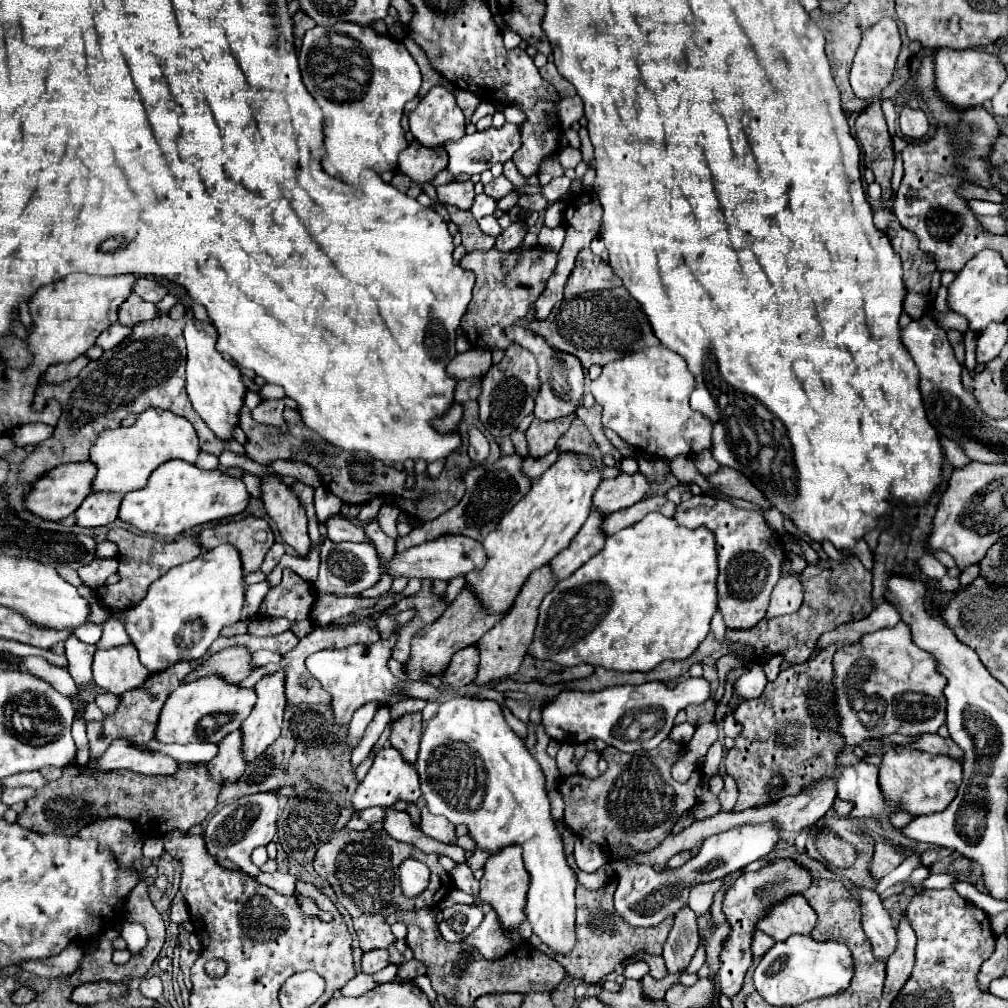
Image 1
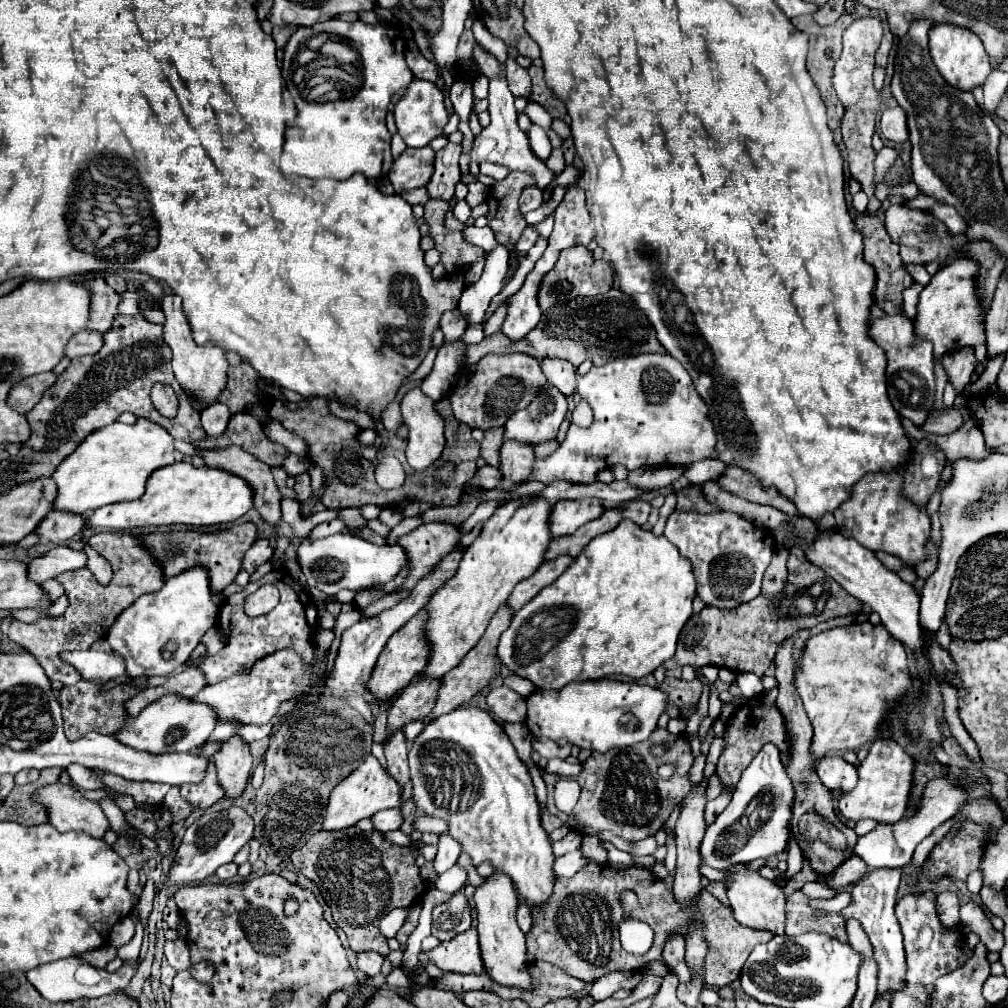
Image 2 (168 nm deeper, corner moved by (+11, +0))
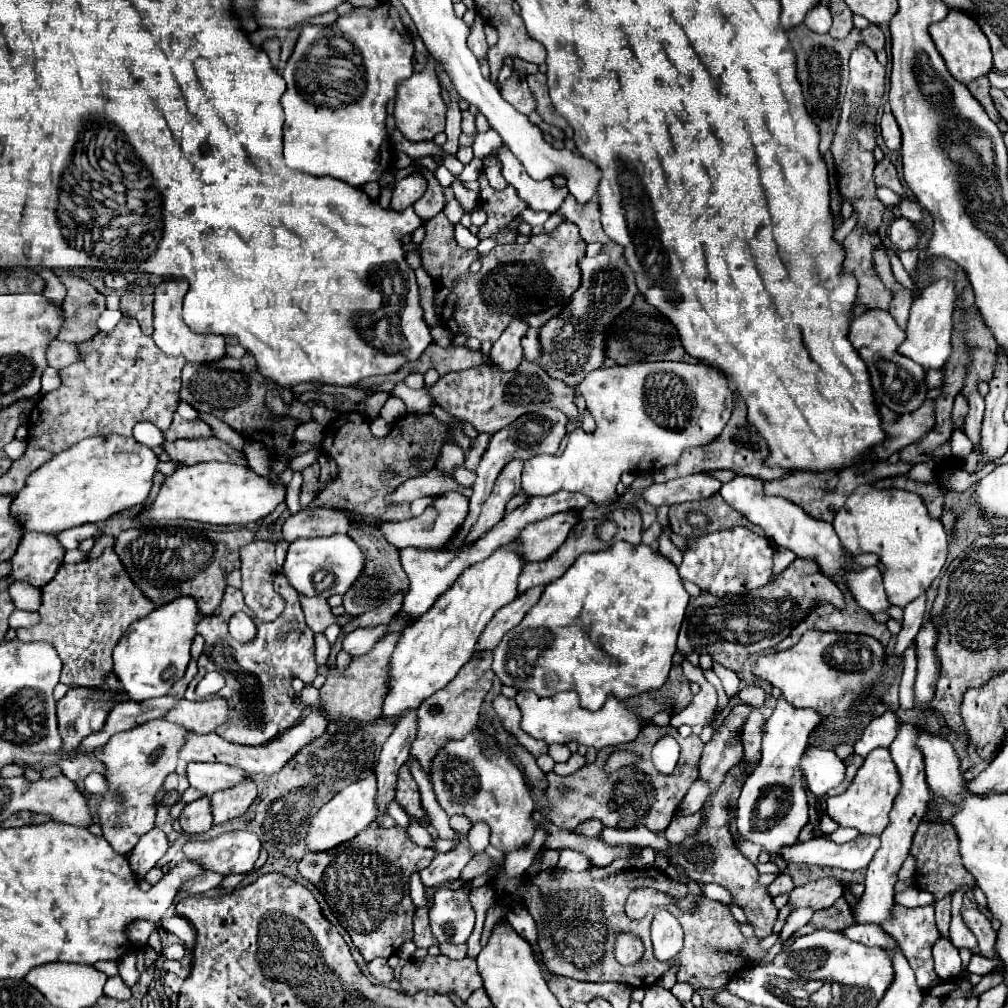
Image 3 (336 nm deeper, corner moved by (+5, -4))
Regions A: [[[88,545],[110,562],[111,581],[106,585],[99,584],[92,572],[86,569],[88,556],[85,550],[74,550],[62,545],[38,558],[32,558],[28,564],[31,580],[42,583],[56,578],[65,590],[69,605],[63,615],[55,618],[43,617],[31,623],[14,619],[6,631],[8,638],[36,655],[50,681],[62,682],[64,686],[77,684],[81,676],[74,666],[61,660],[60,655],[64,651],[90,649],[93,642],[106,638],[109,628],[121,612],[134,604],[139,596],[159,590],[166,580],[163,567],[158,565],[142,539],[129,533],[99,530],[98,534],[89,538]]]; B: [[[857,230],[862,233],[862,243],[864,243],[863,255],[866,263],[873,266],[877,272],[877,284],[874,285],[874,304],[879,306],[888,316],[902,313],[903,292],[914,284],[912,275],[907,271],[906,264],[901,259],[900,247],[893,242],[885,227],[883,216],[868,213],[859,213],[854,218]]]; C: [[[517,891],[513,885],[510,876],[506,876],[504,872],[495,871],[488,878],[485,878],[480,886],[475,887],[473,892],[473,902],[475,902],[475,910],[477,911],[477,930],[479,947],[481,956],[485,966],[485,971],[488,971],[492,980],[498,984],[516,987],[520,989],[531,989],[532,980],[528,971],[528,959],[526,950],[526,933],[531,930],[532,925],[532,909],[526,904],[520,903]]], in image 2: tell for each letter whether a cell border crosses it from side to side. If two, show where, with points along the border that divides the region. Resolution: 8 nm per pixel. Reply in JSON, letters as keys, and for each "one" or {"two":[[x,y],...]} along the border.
{"A":{"two":[[85,567],[81,566],[76,569],[63,571],[55,577]]},"B":"one","C":{"two":[[520,903],[517,906],[514,918],[518,926],[525,933]]}}

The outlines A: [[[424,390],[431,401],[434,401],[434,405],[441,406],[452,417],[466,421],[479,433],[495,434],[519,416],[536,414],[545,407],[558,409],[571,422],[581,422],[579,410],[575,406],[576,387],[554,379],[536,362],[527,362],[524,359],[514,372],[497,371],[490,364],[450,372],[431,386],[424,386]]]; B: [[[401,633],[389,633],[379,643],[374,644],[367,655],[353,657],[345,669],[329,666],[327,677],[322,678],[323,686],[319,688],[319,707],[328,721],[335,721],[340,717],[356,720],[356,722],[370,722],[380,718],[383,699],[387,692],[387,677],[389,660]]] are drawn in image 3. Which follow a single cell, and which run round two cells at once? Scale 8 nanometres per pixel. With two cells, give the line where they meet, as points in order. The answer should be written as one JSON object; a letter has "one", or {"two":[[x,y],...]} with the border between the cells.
{"A":"one","B":"one"}

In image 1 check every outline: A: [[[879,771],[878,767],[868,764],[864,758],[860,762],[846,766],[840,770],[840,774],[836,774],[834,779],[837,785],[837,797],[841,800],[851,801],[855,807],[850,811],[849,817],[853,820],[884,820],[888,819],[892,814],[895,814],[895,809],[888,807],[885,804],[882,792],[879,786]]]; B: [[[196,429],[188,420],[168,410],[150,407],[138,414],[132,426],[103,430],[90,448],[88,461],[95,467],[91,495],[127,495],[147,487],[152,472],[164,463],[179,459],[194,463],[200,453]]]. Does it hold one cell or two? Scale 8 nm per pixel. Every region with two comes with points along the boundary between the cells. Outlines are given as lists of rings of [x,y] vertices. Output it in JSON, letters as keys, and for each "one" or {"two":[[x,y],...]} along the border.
{"A":"one","B":"one"}

